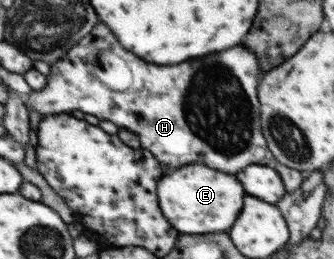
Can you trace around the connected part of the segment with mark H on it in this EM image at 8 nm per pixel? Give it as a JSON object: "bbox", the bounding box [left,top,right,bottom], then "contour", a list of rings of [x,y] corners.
{"bbox":[26,23,275,174],"contour":[[[97,23],[65,56],[50,65],[45,88],[31,91],[26,96],[26,107],[37,110],[42,117],[81,110],[84,114],[93,114],[99,120],[109,120],[119,129],[135,134],[141,146],[168,167],[179,168],[187,162],[205,164],[209,168],[231,174],[237,174],[253,163],[273,167],[275,162],[271,160],[274,158],[265,144],[265,134],[261,134],[259,116],[258,84],[264,73],[258,65],[258,57],[255,58],[256,54],[251,52],[235,46],[231,50],[195,58],[177,66],[157,66],[137,58],[130,50],[123,48],[105,24]]]}

